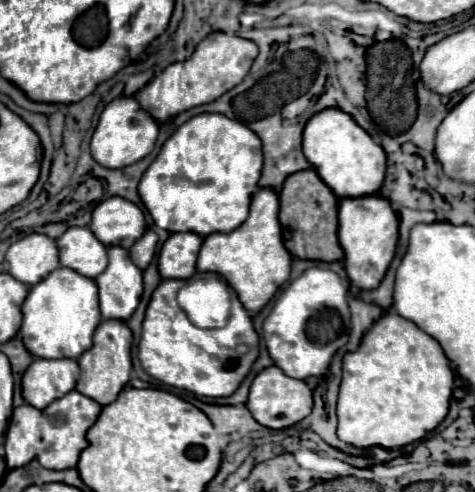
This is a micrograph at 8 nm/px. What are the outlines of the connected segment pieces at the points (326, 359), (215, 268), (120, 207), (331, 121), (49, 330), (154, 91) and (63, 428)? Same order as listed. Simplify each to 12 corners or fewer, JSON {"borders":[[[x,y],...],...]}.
{"borders":[[[308,268],[264,320],[270,358],[306,380],[348,342],[348,288]],[[260,188],[248,220],[204,238],[198,272],[220,274],[260,312],[290,278],[278,194]],[[108,198],[90,230],[104,244],[130,248],[146,232],[142,210]],[[346,112],[304,128],[304,156],[338,198],[378,194],[386,154]],[[56,268],[22,304],[38,358],[78,358],[102,322],[96,282]],[[212,32],[134,98],[156,122],[214,102],[258,46]],[[78,390],[54,400],[33,459],[76,468],[102,406]]]}

